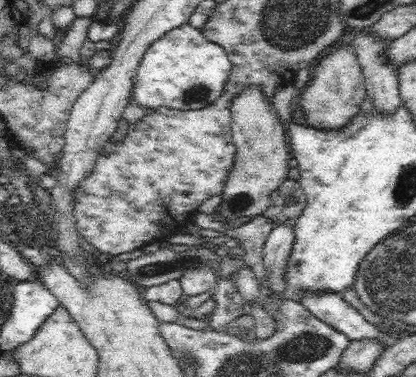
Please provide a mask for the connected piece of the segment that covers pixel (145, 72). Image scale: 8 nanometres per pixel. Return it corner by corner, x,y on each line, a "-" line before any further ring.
188,23
157,39
145,51
143,58
133,79
132,102
146,112
158,107
183,111
203,109
223,95
232,71
228,53
223,47
208,41
201,30

